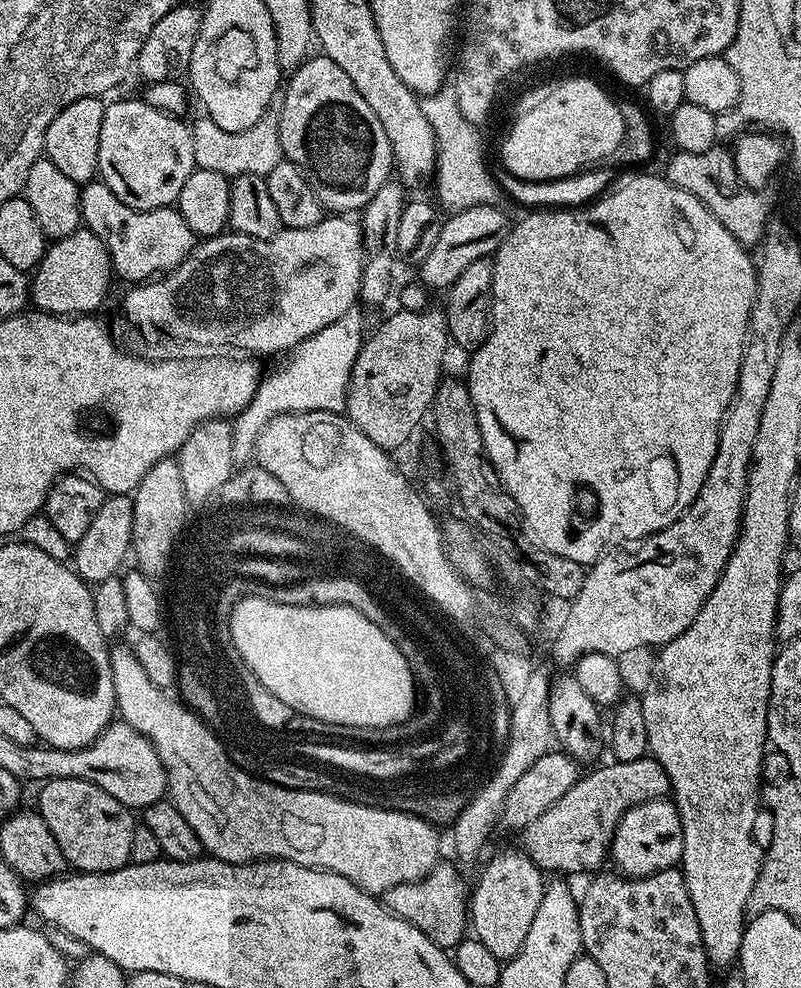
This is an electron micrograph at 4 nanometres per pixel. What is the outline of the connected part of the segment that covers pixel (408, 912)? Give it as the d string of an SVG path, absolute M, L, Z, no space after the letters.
M437 863L420 880L390 886L390 890L383 893L382 902L394 915L418 926L418 930L422 930L422 934L438 947L454 950L465 939L466 925L470 920L470 884L460 877L454 865L444 863Z

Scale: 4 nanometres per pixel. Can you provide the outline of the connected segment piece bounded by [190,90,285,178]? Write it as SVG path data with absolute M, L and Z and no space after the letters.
M282 90L276 92L270 100L270 106L263 112L262 118L255 123L254 127L244 131L222 130L216 122L207 116L201 116L195 123L192 122L190 127L196 167L214 170L215 173L229 178L241 176L244 173L266 176L284 157L280 140L281 110L284 101L284 92Z

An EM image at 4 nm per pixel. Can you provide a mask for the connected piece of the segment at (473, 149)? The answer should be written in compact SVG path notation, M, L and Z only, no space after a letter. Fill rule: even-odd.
M445 86L420 101L422 112L434 130L437 148L437 171L434 184L438 186L437 201L447 213L461 212L471 206L496 204L502 189L492 176L479 127L466 120L458 105L455 87Z

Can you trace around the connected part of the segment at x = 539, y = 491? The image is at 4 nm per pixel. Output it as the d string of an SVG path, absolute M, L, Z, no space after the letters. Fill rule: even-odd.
M637 174L637 176L632 176L632 177L630 177L630 178L629 178L629 180L624 180L624 181L622 181L622 182L621 182L621 184L620 184L620 189L618 189L618 190L617 190L617 192L615 192L615 190L612 190L612 191L609 191L609 192L608 192L608 193L607 193L607 194L604 194L604 195L601 195L601 196L600 196L600 197L599 197L599 198L597 198L597 199L595 199L595 200L593 200L593 201L591 201L591 203L589 203L589 204L588 204L588 205L587 205L587 206L576 206L576 207L572 207L572 206L564 206L564 207L561 207L561 208L560 208L560 209L559 209L559 210L532 210L532 211L529 211L529 212L532 212L532 213L530 213L530 214L529 214L529 216L524 216L524 217L522 217L522 218L521 218L521 220L520 220L520 221L518 221L518 222L517 222L517 224L516 224L516 221L515 221L515 223L513 223L513 224L512 224L512 225L511 225L511 227L509 227L509 229L508 229L508 233L507 233L507 234L506 234L506 235L504 235L504 241L503 241L503 242L501 242L501 243L500 243L500 246L499 246L499 248L497 248L497 249L496 249L496 251L495 251L495 253L494 253L494 259L493 259L493 260L492 260L492 265L493 265L493 266L494 266L494 282L493 282L493 283L492 283L492 311L491 311L491 313L490 313L490 327L489 327L489 329L488 329L488 337L487 337L487 338L486 338L486 342L482 342L482 346L481 346L481 347L480 347L480 348L478 348L478 349L476 349L476 351L475 351L475 352L473 352L473 353L471 353L471 356L470 356L470 359L469 359L469 360L472 360L472 361L470 361L470 362L469 362L469 364L468 364L468 376L467 376L467 375L466 375L466 383L467 383L467 386L468 386L468 389L469 389L469 390L470 390L470 398L471 398L471 399L472 399L472 401L473 401L473 402L474 402L474 410L475 410L475 411L476 411L476 417L477 417L477 418L478 418L478 430L482 430L482 442L483 442L483 443L484 443L484 449L485 449L485 450L486 450L486 454L487 454L487 455L488 455L488 457L489 457L489 458L490 458L490 462L491 462L491 463L492 463L492 465L493 465L493 466L494 466L494 470L495 470L495 471L496 471L496 473L497 473L497 474L498 474L498 475L500 475L500 480L501 480L501 482L503 482L503 484L504 484L504 488L505 488L505 489L506 489L506 490L507 490L507 492L509 492L509 494L510 494L510 495L512 495L512 497L513 497L513 498L514 498L514 502L518 502L518 506L519 506L519 507L520 507L520 515L521 515L521 517L522 517L522 523L523 523L523 525L524 525L524 527L525 527L525 529L527 529L527 531L528 531L528 532L529 532L529 533L530 533L530 535L531 535L531 537L532 537L532 539L533 539L533 540L535 540L535 541L536 541L536 543L537 543L537 545L539 545L539 547L540 547L540 548L541 548L541 549L543 549L543 551L545 551L545 552L549 552L549 553L550 553L550 554L558 554L558 555L559 555L559 556L561 556L561 557L562 557L562 558L570 558L570 562L578 562L578 563L579 563L579 564L582 564L582 565L585 565L585 566L591 566L591 564L593 564L593 563L594 563L594 562L595 562L595 561L596 561L596 559L597 559L597 558L599 558L599 556L602 556L602 555L604 555L604 553L605 553L605 551L606 551L606 550L608 550L608 549L611 549L611 548L612 548L612 547L613 547L613 546L616 546L616 545L619 545L619 544L616 544L616 543L618 543L618 542L619 542L619 540L632 540L632 541L631 541L631 542L639 542L639 541L641 541L641 540L643 540L643 539L644 539L644 537L645 537L645 536L653 536L653 535L654 535L654 533L656 533L656 532L661 532L661 530L663 530L663 528L668 528L668 527L669 527L669 526L670 526L670 525L672 525L672 523L673 523L673 522L674 522L674 521L676 521L676 519L677 519L677 518L679 518L679 516L680 516L680 515L681 515L681 514L683 514L683 513L684 513L684 511L686 511L686 509L688 509L688 508L689 508L689 506L691 506L691 504L692 504L692 503L693 503L693 502L694 502L694 498L695 498L695 497L696 497L696 495L697 495L697 494L698 494L698 493L699 493L699 492L700 492L700 491L701 491L701 490L702 490L702 486L703 486L703 485L704 485L704 483L705 483L705 482L706 482L706 474L707 474L707 473L708 473L708 471L709 471L709 470L710 470L710 466L711 466L711 465L712 465L712 463L713 463L713 462L714 462L714 454L715 454L715 453L716 453L716 451L717 451L717 450L718 450L718 438L719 438L719 437L720 437L720 426L721 426L721 424L723 424L723 422L724 422L724 415L726 415L726 413L727 413L727 412L728 412L728 409L729 409L729 408L731 408L731 407L732 407L732 399L733 399L733 398L734 398L734 394L735 394L735 393L736 393L736 387L737 387L737 386L738 386L738 370L739 370L739 369L740 369L740 367L741 367L741 366L742 366L742 354L743 354L743 353L744 353L744 343L746 343L746 342L747 342L747 340L748 340L748 323L749 323L749 322L750 322L750 314L751 314L751 313L752 313L752 307L753 307L753 306L754 306L754 300L755 300L755 298L756 298L756 266L757 266L757 261L756 261L756 260L755 260L755 259L753 259L753 257L752 257L752 260L751 260L751 258L750 258L750 257L748 257L748 252L749 252L749 249L748 249L748 248L747 248L747 247L745 247L745 245L743 245L743 244L740 244L740 243L739 243L739 242L738 242L738 238L734 238L734 234L730 234L730 230L726 230L726 226L722 226L722 222L718 222L718 218L714 218L714 214L710 214L710 210L709 210L709 209L708 209L708 208L707 208L707 206L706 206L706 205L705 205L705 204L704 204L704 203L703 203L703 202L702 202L702 201L700 201L700 200L699 200L699 199L698 199L698 198L694 198L694 194L690 194L690 193L689 193L689 192L687 192L687 191L686 191L686 190L682 190L682 189L681 189L681 188L679 188L679 187L678 187L678 186L674 186L674 185L673 185L673 184L672 184L672 183L670 183L670 182L669 182L669 181L668 181L668 179L667 179L667 178L665 178L665 177L664 177L664 176L658 176L658 177L650 177L650 176L646 176L646 175L643 175L643 174ZM580 484L581 484L581 486L582 486L582 487L584 487L584 488L589 488L589 490L590 490L590 491L592 491L592 492L593 492L593 494L594 494L594 495L596 495L596 516L592 516L592 517L590 517L590 518L589 518L589 520L588 520L588 521L586 521L586 522L585 522L585 524L584 524L584 520L583 520L583 518L582 518L582 517L580 517L580 516L579 516L579 514L578 514L578 513L576 513L576 491L578 491L578 490L579 490L579 488L580 488Z

